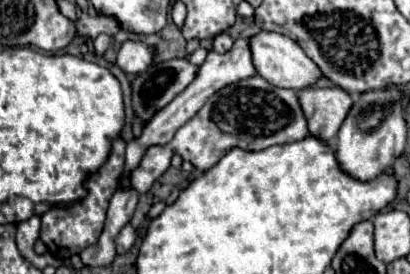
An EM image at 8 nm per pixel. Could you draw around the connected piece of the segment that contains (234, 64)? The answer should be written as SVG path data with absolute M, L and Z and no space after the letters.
M243 37L235 39L231 51L227 51L227 53L223 53L223 55L219 55L219 53L215 53L215 51L209 51L207 61L199 67L197 77L193 79L193 83L191 83L183 93L179 93L167 107L163 107L159 113L155 113L155 117L145 125L145 129L143 129L143 133L141 133L139 137L135 137L135 139L131 139L131 141L127 143L123 179L127 179L127 177L131 175L131 171L135 171L135 167L139 167L139 163L141 163L141 159L143 159L143 155L145 155L145 151L147 151L149 147L169 143L169 141L173 139L175 131L177 131L183 123L187 123L187 121L203 107L203 103L205 103L213 93L217 93L217 91L223 89L225 85L237 83L237 81L241 81L241 79L249 79L249 77L255 75L255 73L257 73L257 71L255 71L253 61L251 61L249 39L243 39Z

